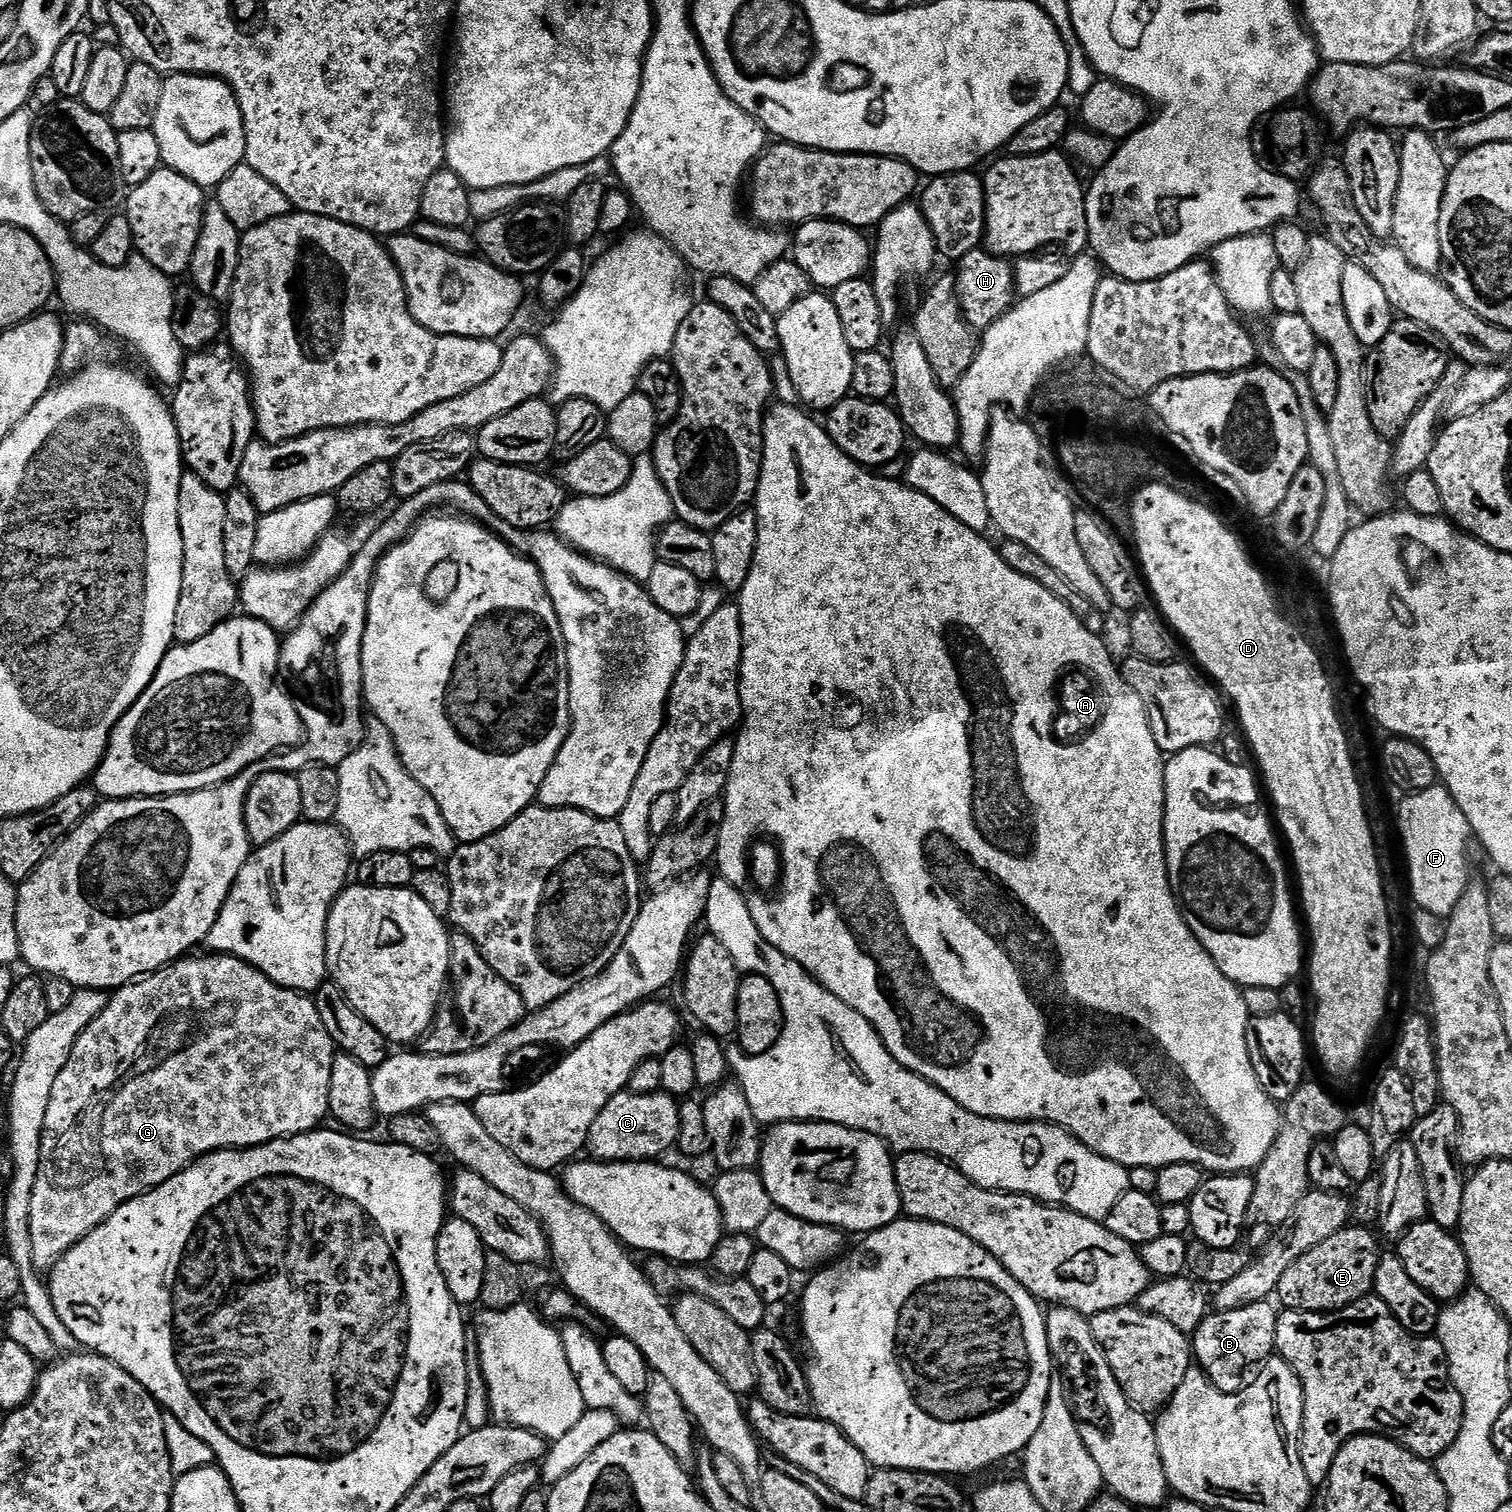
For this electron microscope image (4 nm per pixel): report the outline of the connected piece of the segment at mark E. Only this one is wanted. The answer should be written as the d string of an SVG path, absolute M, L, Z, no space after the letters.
M1346 1226L1338 1234L1330 1234L1326 1242L1318 1242L1310 1254L1302 1254L1294 1266L1286 1266L1275 1291L1283 1307L1290 1312L1337 1312L1369 1295L1382 1255L1377 1233L1372 1231L1368 1226Z

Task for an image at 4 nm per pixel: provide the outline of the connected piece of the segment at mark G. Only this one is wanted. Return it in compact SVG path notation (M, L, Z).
M189 954L181 959L174 960L172 963L167 964L166 967L159 968L156 972L150 972L147 976L141 976L140 979L124 985L123 988L115 989L111 993L106 1010L102 1010L102 1014L98 1014L98 1018L94 1018L94 1022L90 1022L90 1026L86 1026L84 1033L74 1042L70 1058L66 1062L66 1066L62 1066L62 1074L58 1074L58 1079L54 1082L54 1090L50 1090L46 1122L40 1135L40 1161L38 1162L38 1176L34 1182L34 1198L30 1201L29 1220L32 1265L37 1270L43 1270L43 1268L44 1270L50 1270L64 1253L73 1248L82 1238L91 1234L99 1224L106 1222L106 1218L110 1218L110 1214L114 1214L114 1210L118 1210L123 1204L134 1199L135 1196L140 1196L144 1192L150 1191L151 1188L162 1186L162 1182L166 1182L171 1176L176 1176L183 1168L187 1168L188 1165L193 1164L200 1157L207 1156L209 1152L223 1152L229 1148L257 1148L258 1145L268 1144L272 1140L282 1140L290 1136L303 1136L306 1132L317 1131L323 1125L320 1123L326 1120L328 1116L328 1099L330 1098L330 1074L332 1073L334 1058L338 1055L338 1049L330 1038L330 1034L326 1034L326 1026L322 1026L322 1018L318 1015L318 1006L315 999L303 992L295 992L292 988L278 986L273 980L266 978L266 974L262 974L257 968L242 962L236 956L196 955Z

